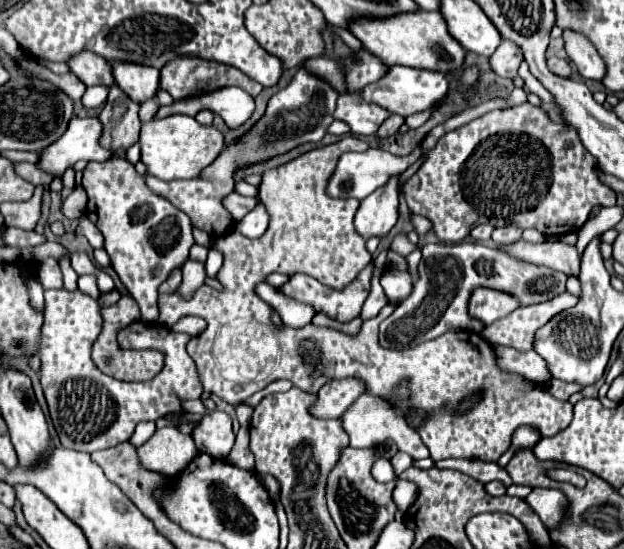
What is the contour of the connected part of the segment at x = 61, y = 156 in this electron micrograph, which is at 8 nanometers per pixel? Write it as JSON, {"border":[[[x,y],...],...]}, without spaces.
{"border":[[[77,117],[71,119],[67,133],[55,141],[47,151],[41,151],[39,167],[57,177],[79,159],[85,161],[105,161],[111,157],[109,149],[103,149],[99,139],[103,135],[103,125],[99,117]]]}

